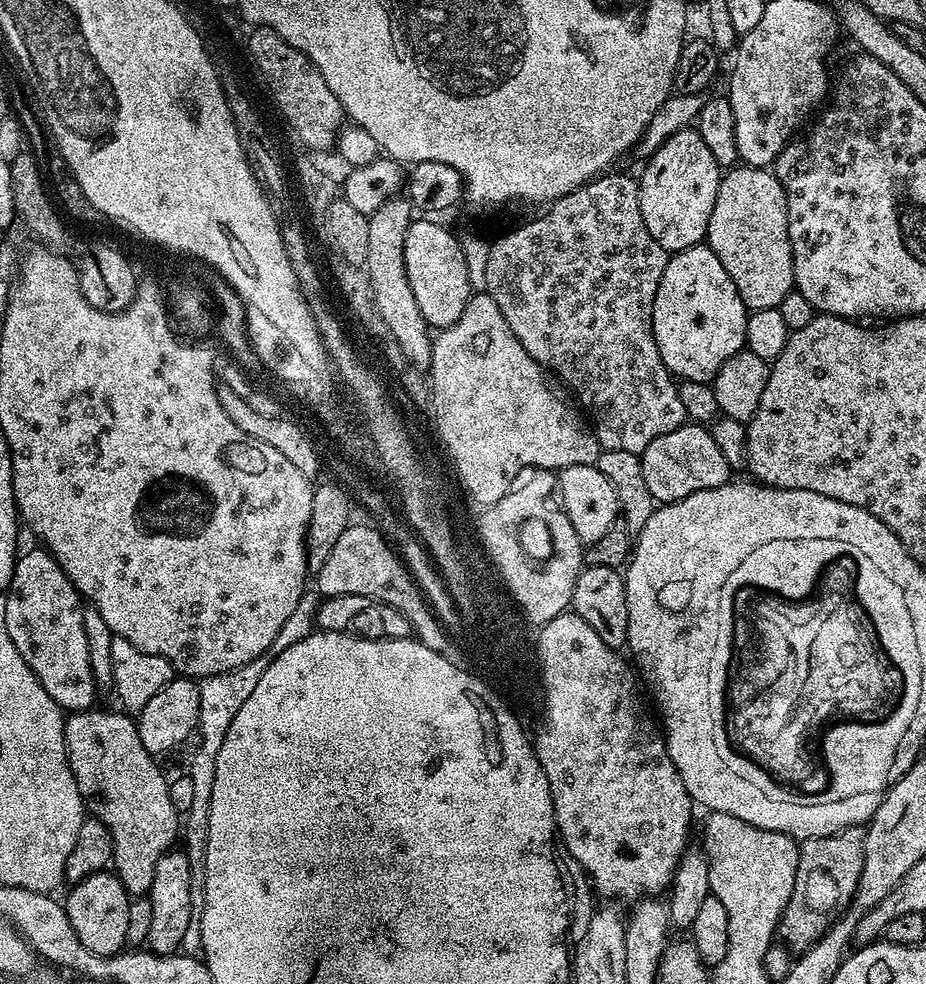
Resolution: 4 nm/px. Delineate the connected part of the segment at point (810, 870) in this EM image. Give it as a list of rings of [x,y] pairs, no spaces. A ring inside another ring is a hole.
[[[860,826],[842,828],[833,836],[813,836],[812,839],[800,844],[798,870],[794,878],[794,894],[790,894],[790,902],[783,914],[780,915],[780,927],[778,929],[779,939],[784,939],[793,948],[793,953],[805,952],[832,923],[848,911],[854,894],[858,890],[858,878],[862,874],[864,834],[865,829]]]

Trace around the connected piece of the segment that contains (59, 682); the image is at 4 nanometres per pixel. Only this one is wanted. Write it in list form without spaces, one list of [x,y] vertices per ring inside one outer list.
[[[35,547],[17,555],[12,581],[6,589],[6,630],[10,630],[10,638],[14,646],[18,646],[18,654],[26,658],[26,666],[30,666],[38,682],[42,682],[42,690],[46,690],[46,694],[50,694],[56,705],[63,709],[65,704],[72,704],[72,656],[84,656],[84,644],[88,641],[82,626],[84,608],[80,593],[70,578],[66,578],[58,562],[43,547]]]

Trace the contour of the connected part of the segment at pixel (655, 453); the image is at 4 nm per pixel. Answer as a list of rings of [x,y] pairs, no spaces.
[[[686,422],[662,438],[654,438],[646,450],[639,453],[642,462],[642,478],[646,478],[646,490],[650,490],[653,501],[661,505],[673,504],[698,490],[714,490],[729,483],[730,469],[718,442],[714,442],[711,431],[705,425]]]

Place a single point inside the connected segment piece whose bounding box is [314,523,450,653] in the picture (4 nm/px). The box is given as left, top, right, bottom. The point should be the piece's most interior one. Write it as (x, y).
(364, 561)

